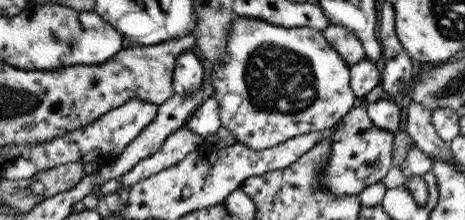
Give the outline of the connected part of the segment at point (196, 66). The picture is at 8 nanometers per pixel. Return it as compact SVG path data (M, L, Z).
M190 48L177 56L172 69L172 90L176 95L190 96L200 88L204 78L202 61L195 49Z

